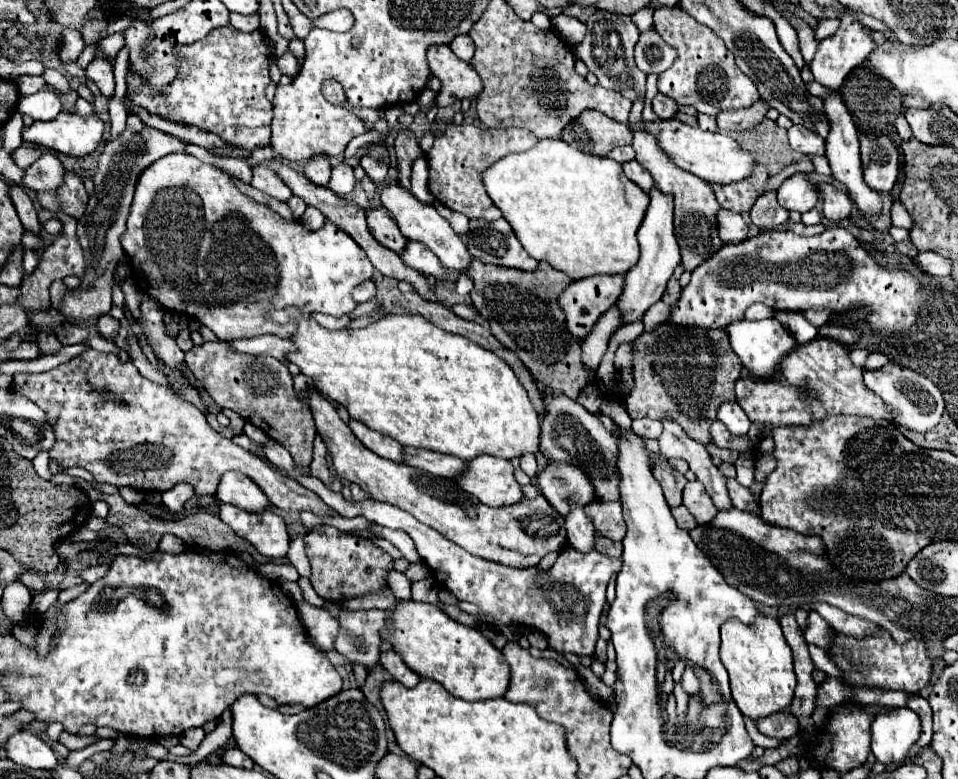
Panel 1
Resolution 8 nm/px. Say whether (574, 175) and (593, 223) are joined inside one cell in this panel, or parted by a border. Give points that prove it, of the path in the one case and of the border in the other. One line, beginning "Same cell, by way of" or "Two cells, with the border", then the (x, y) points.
Same cell, by way of (581, 200)

